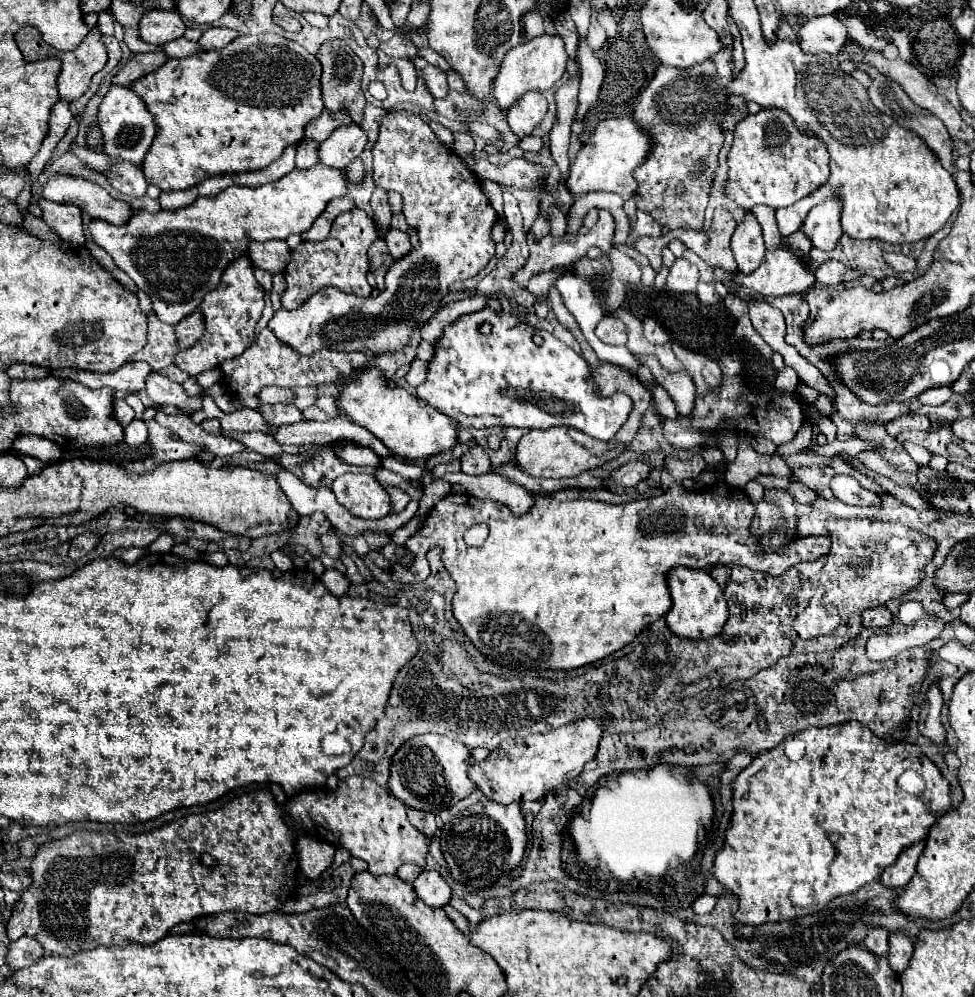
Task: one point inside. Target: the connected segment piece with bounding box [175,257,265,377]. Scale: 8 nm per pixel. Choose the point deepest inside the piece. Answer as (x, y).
(231, 311)

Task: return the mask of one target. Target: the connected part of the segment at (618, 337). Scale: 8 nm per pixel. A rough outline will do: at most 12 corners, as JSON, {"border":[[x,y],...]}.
{"border":[[603,315],[595,335],[609,345],[627,341],[627,327]]}

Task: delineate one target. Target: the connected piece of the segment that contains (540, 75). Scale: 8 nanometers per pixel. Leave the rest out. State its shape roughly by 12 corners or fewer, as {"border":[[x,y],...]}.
{"border":[[559,35],[517,45],[493,91],[507,113],[527,91],[551,89],[567,53]]}

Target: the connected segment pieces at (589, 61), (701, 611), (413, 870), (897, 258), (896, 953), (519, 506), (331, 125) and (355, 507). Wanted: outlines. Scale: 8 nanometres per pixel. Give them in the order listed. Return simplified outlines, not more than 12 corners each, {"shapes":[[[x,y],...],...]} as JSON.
{"shapes":[[[585,41],[579,43],[581,119],[597,103],[603,83],[603,65]],[[705,569],[667,573],[667,627],[685,639],[721,633],[727,603]],[[407,863],[397,869],[397,877],[411,883],[421,873],[419,865]],[[883,253],[883,259],[897,273],[913,271],[915,257]],[[901,931],[889,935],[887,959],[895,973],[905,971],[913,941]],[[445,473],[469,495],[505,503],[515,515],[531,511],[537,497],[499,475]],[[322,111],[309,127],[305,139],[321,143],[341,127],[349,125],[349,117],[339,113],[331,119]],[[345,473],[331,485],[355,517],[389,515],[389,495],[369,473]]]}

